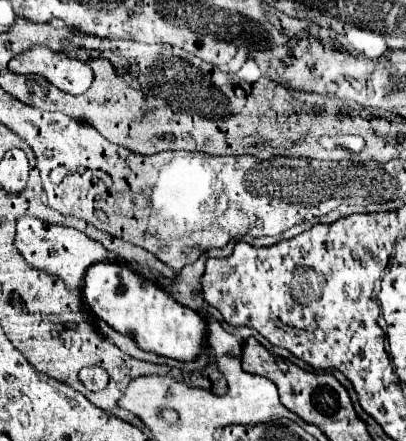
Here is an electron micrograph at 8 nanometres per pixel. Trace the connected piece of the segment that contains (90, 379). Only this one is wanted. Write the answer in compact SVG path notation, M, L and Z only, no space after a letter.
M84 367L78 377L90 391L100 391L108 385L108 373L102 367Z

